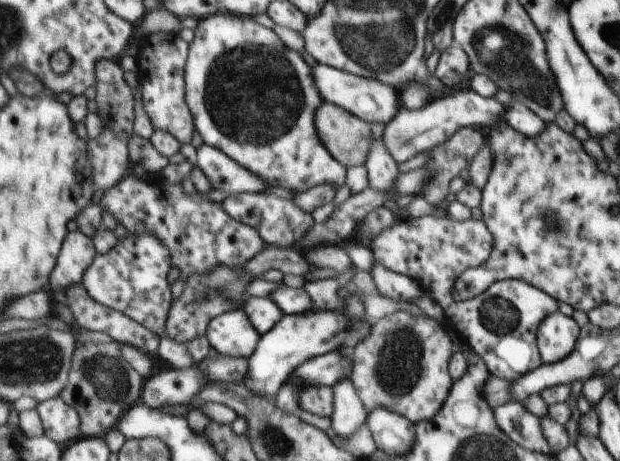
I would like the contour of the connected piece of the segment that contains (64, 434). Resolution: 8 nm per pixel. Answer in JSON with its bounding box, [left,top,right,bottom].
[36,396,81,444]

